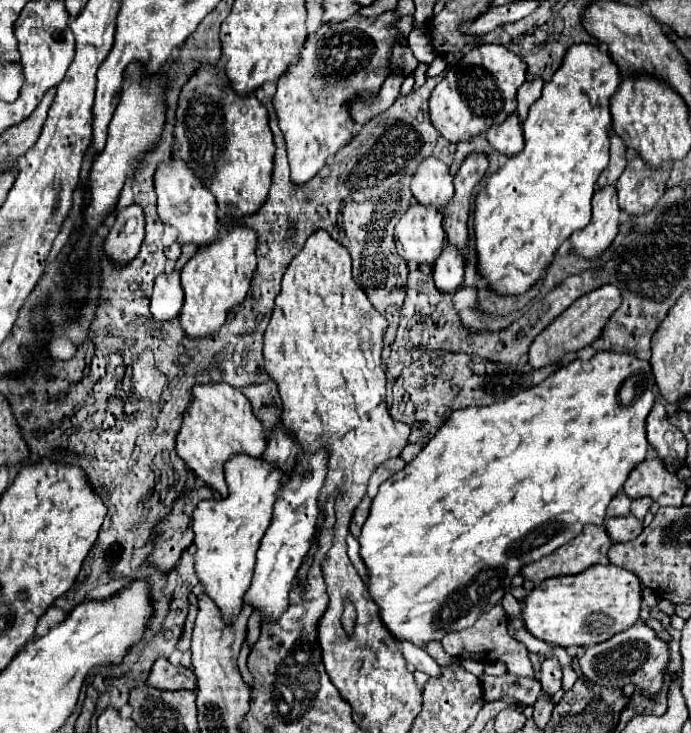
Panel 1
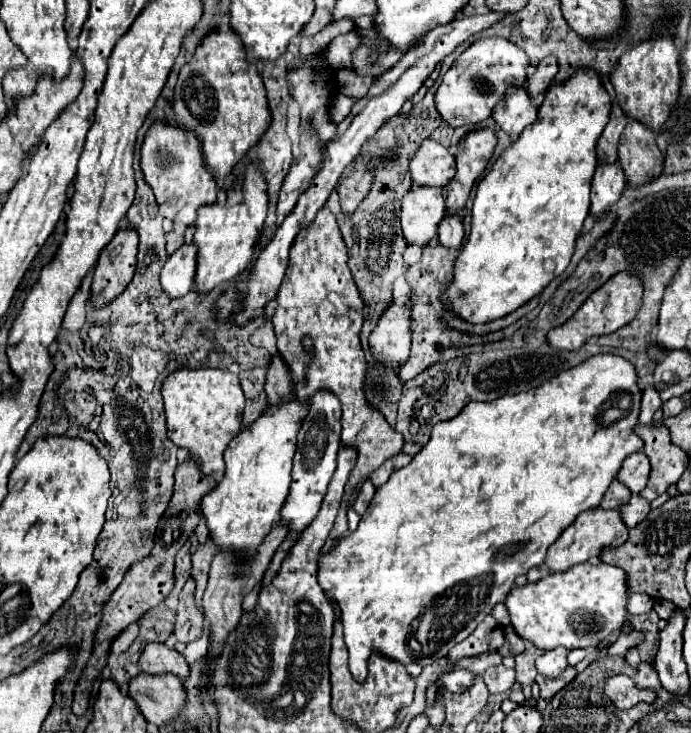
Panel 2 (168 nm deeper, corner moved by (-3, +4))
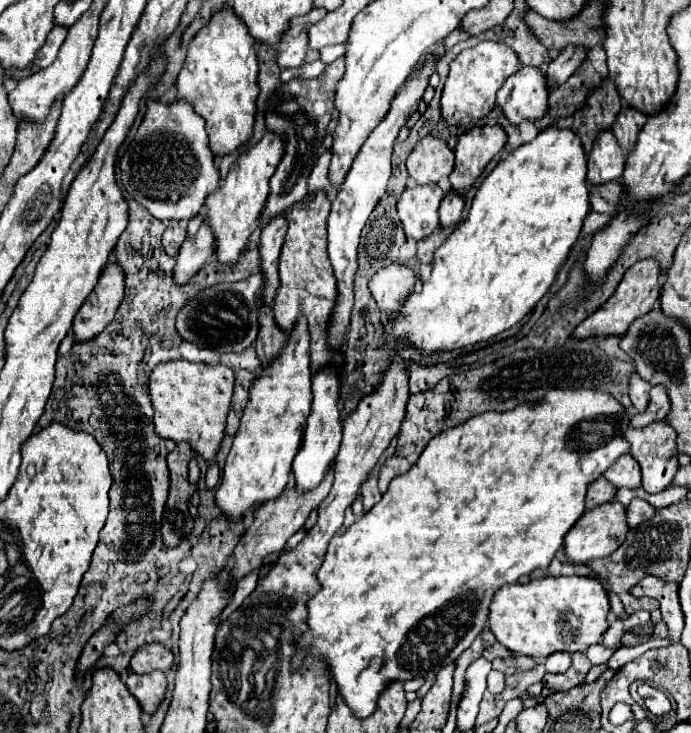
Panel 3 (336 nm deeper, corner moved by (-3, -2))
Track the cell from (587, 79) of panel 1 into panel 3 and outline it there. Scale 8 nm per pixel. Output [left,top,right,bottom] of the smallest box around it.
[389,125,589,353]

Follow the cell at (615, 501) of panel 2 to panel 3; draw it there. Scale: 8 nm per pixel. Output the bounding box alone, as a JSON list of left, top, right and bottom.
[585,477,617,509]

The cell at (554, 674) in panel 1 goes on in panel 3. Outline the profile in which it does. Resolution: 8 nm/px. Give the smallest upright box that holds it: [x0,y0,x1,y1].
[545,653,571,673]

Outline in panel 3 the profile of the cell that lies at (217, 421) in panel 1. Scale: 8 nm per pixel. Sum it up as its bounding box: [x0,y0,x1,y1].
[149,359,233,463]

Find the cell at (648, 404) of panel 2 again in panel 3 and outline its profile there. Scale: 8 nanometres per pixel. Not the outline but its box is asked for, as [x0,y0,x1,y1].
[629,373,651,413]

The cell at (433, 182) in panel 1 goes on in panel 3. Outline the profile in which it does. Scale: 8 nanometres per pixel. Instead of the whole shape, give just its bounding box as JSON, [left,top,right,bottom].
[407,135,453,185]

